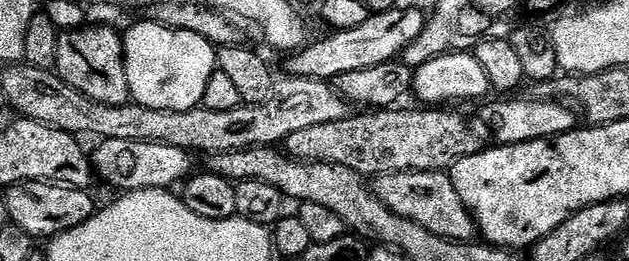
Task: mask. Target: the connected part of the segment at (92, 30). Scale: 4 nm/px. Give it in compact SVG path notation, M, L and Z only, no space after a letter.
M88 24L82 29L69 29L59 34L57 63L54 72L69 87L81 91L89 99L106 105L125 105L131 101L129 79L125 75L123 39L120 30Z

